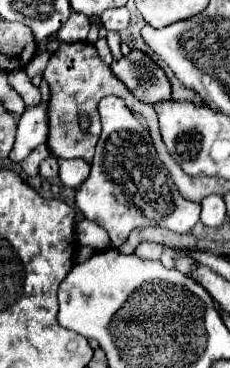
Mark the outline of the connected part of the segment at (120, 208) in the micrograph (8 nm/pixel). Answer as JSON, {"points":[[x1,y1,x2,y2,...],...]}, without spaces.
{"points":[[107,96,99,102,99,116,103,130,91,162,91,174,75,194,75,204,83,218,105,228,115,248,121,248,129,232,135,228,163,226,173,232,189,232,199,222,201,206,179,194,153,150,153,140,147,128,139,124,117,96]]}

